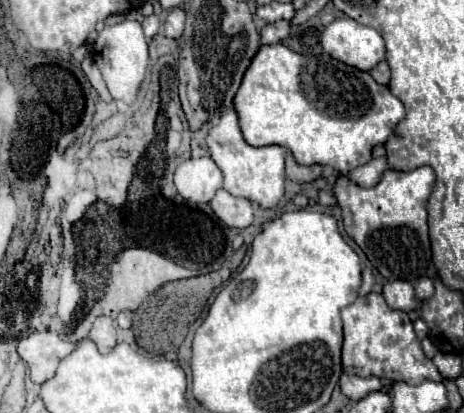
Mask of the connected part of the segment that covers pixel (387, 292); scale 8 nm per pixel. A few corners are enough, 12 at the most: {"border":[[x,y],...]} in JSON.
{"border":[[388,281],[382,291],[390,309],[412,311],[414,287]]}

